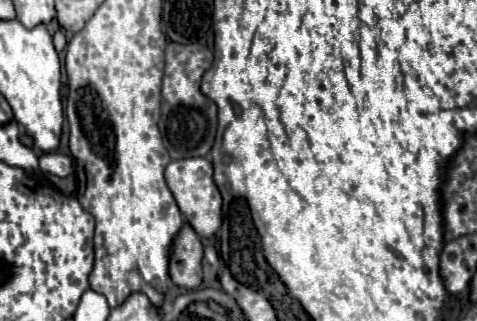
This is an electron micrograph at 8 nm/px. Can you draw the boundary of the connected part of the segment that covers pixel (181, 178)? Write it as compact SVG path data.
M192 157L182 161L172 161L166 167L166 183L188 223L200 237L214 237L218 227L222 225L222 197L212 179L212 163L204 157Z

